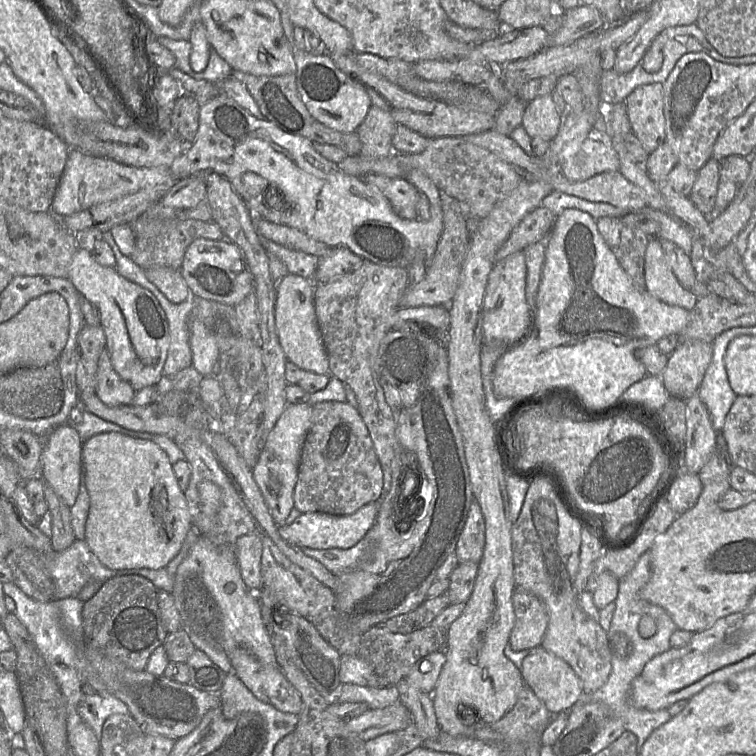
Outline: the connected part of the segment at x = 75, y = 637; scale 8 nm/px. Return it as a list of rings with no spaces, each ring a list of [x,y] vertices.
[[[13,582],[4,583],[2,588],[4,595],[14,601],[14,614],[27,628],[66,701],[67,731],[84,722],[99,741],[106,719],[113,714],[128,714],[129,710],[124,702],[102,689],[102,684],[83,661],[79,642],[82,641],[81,614],[84,602],[78,597],[39,602],[28,597]]]

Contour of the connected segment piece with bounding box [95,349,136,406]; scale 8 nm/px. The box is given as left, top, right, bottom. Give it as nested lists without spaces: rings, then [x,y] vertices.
[[[104,349],[98,360],[95,394],[109,406],[126,406],[132,403],[136,391],[113,369],[108,351]]]

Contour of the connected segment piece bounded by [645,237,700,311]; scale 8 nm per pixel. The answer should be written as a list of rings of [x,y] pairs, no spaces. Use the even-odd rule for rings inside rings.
[[[650,237],[645,254],[646,290],[660,301],[691,310],[700,296],[684,288],[669,267],[657,237]]]

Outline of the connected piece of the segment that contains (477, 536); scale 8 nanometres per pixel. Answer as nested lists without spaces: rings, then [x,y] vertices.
[[[475,499],[469,509],[463,531],[458,539],[456,556],[459,563],[479,564],[485,547],[485,520],[481,507]]]

